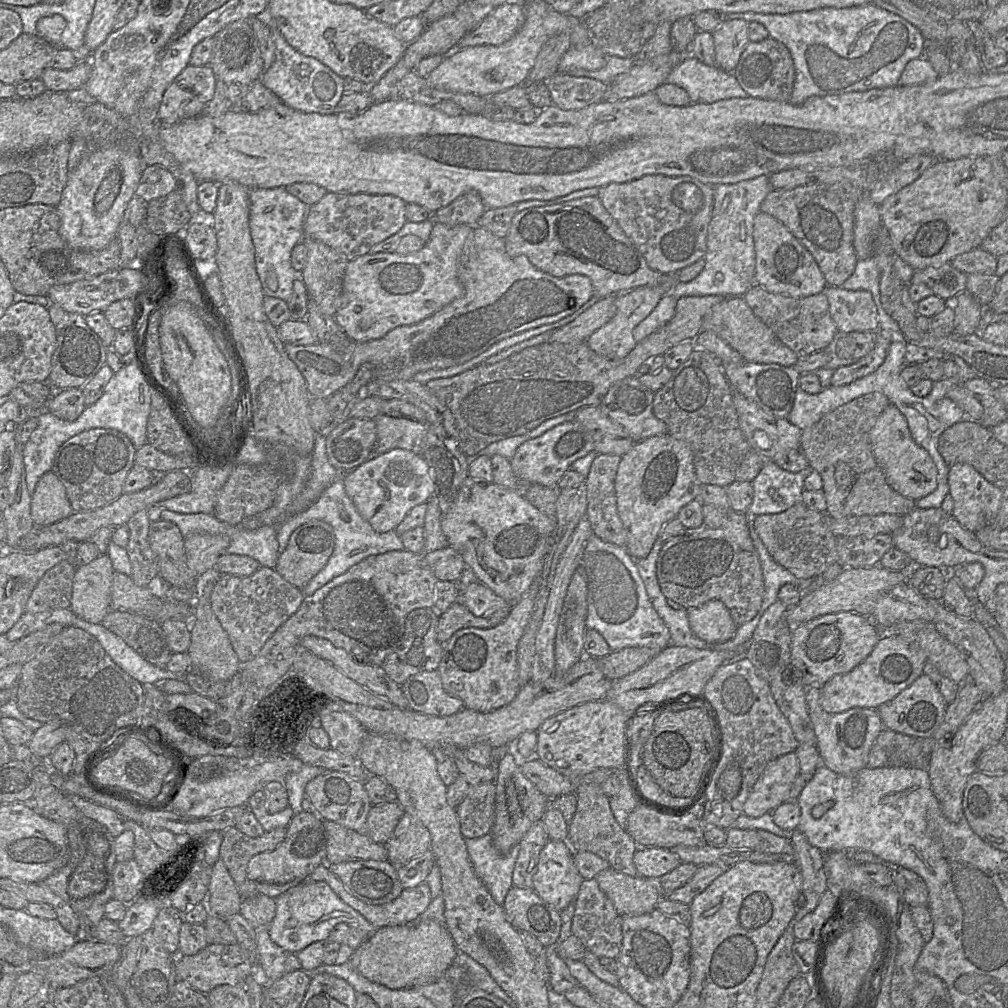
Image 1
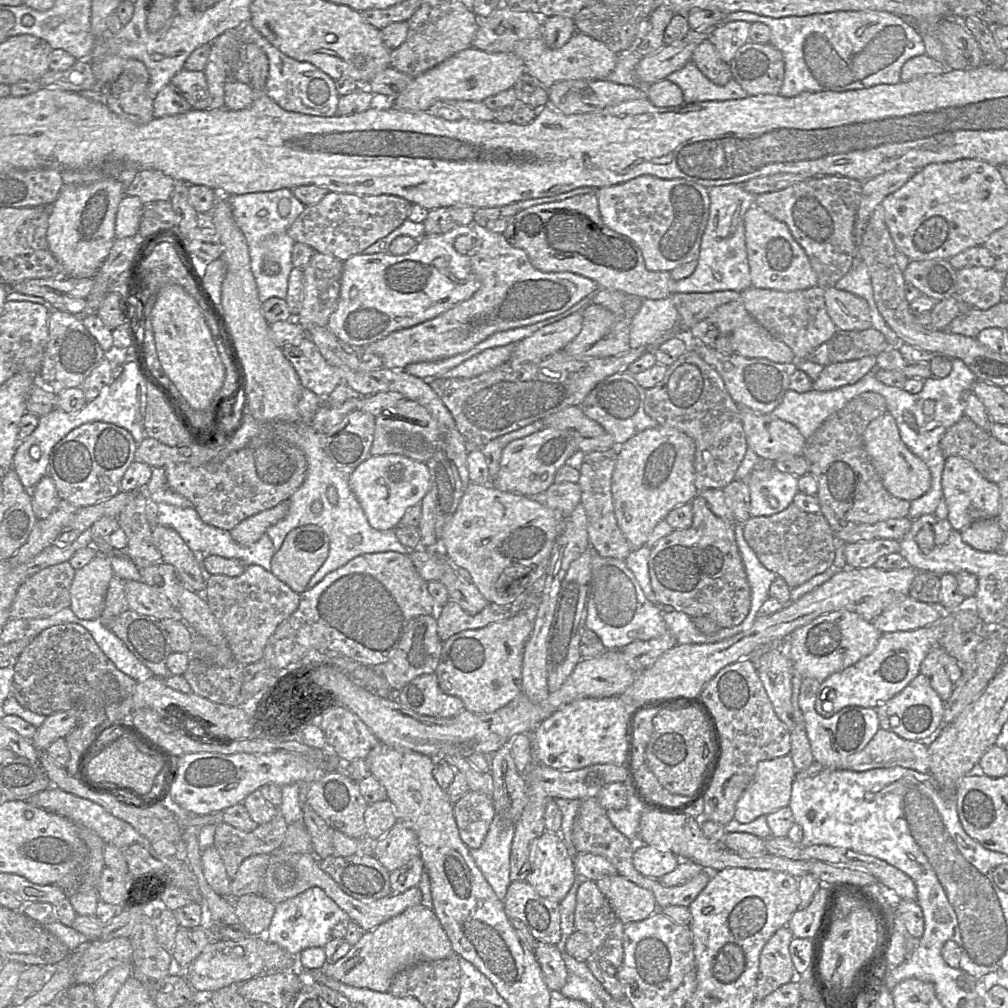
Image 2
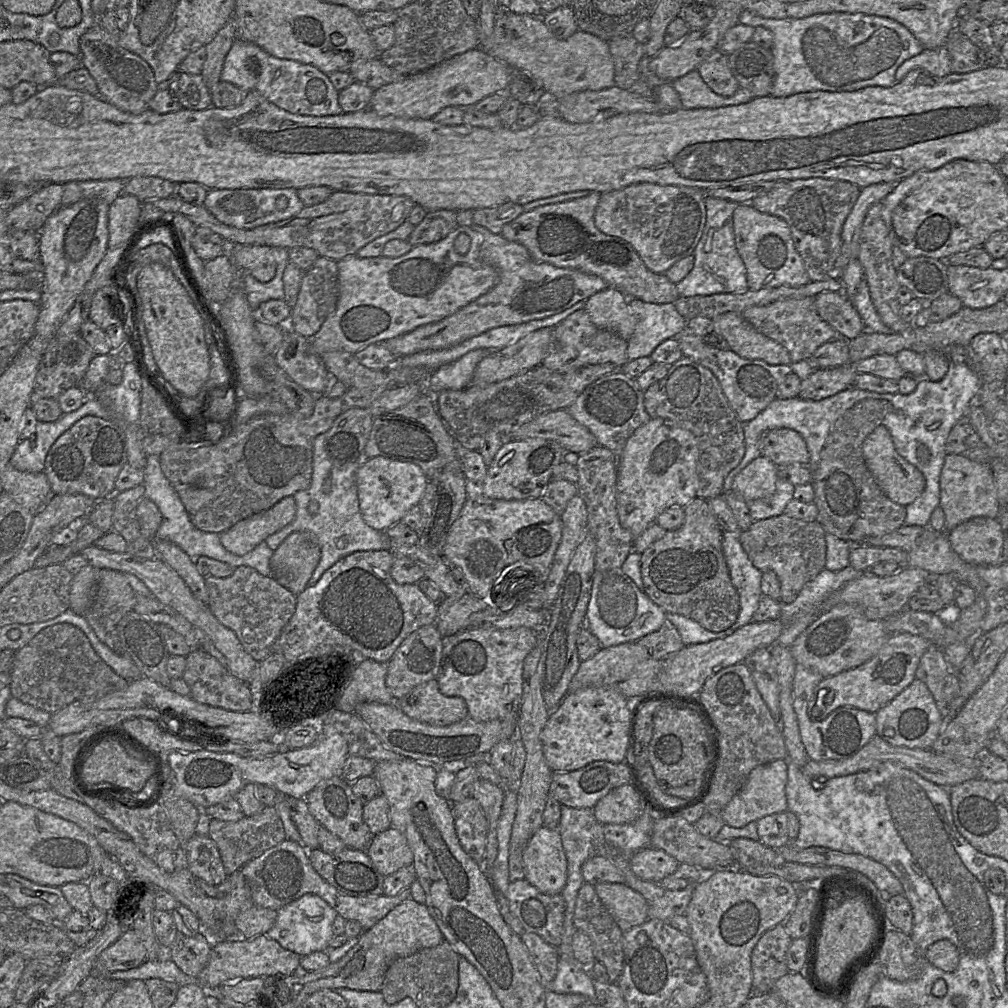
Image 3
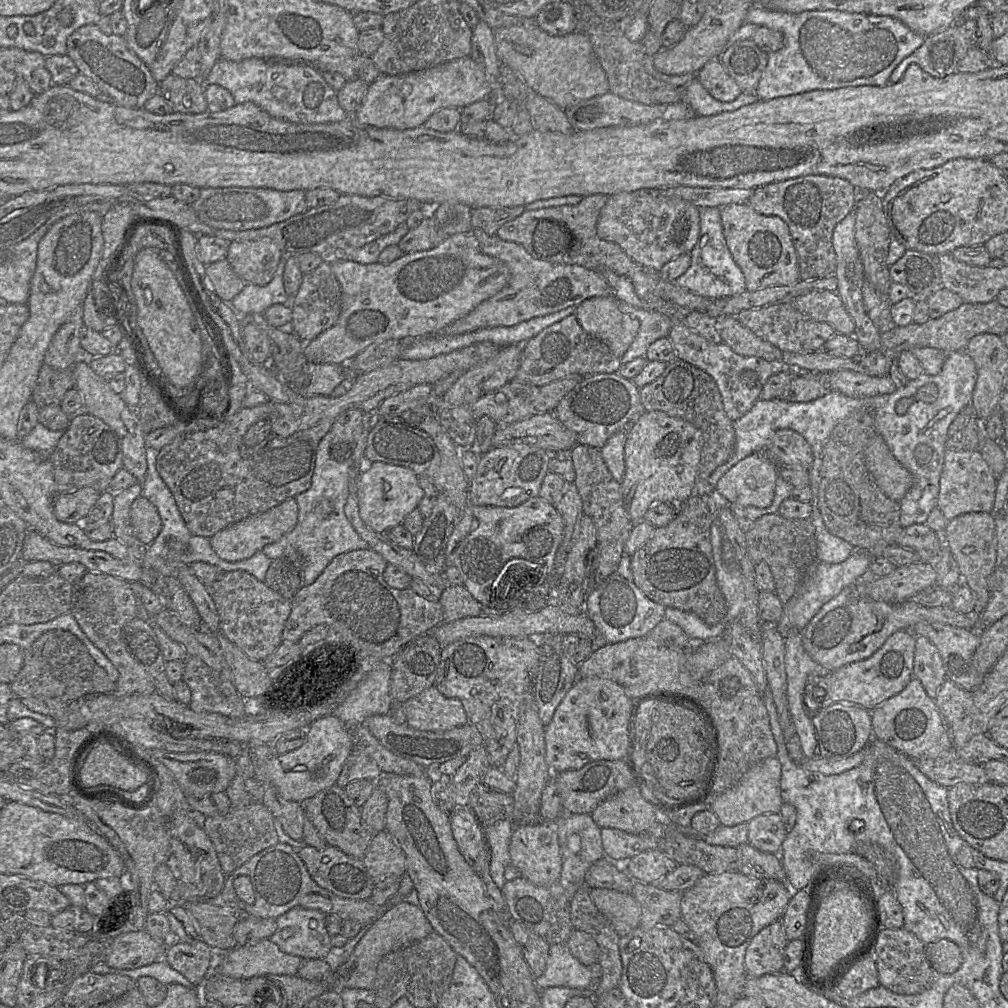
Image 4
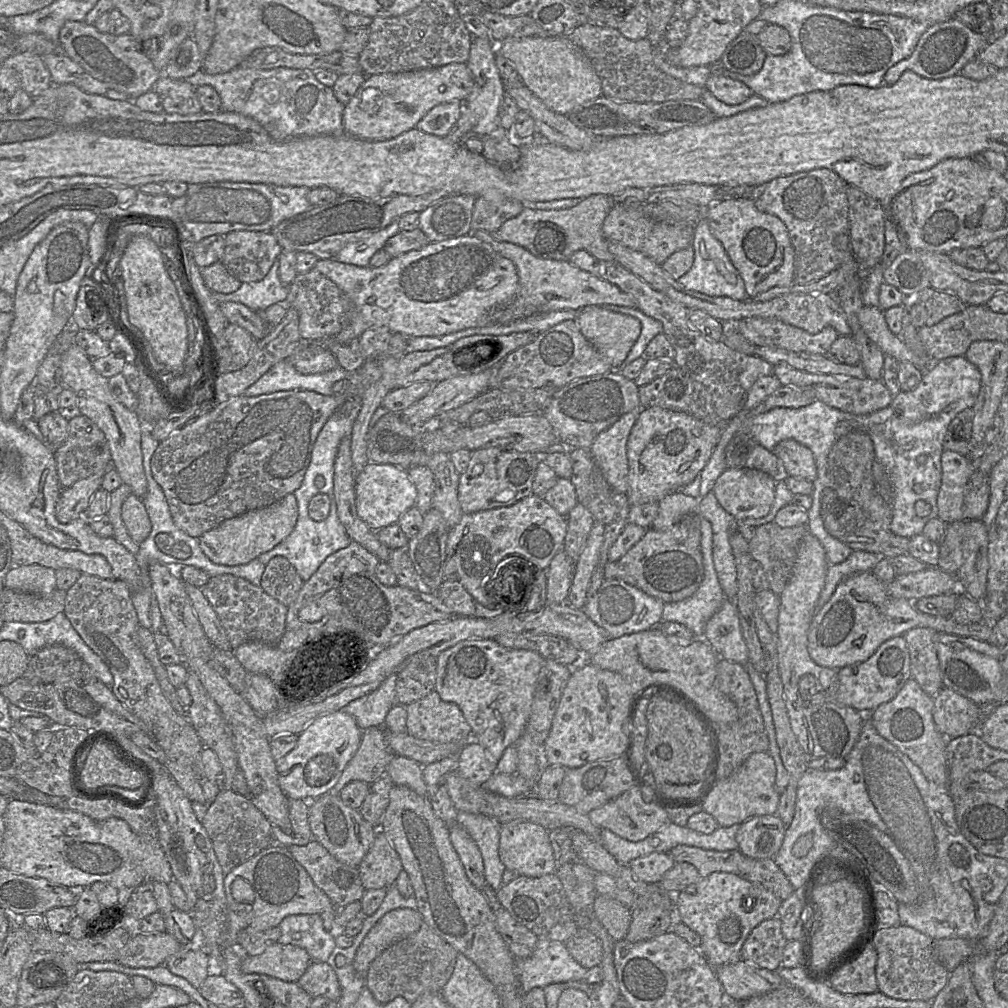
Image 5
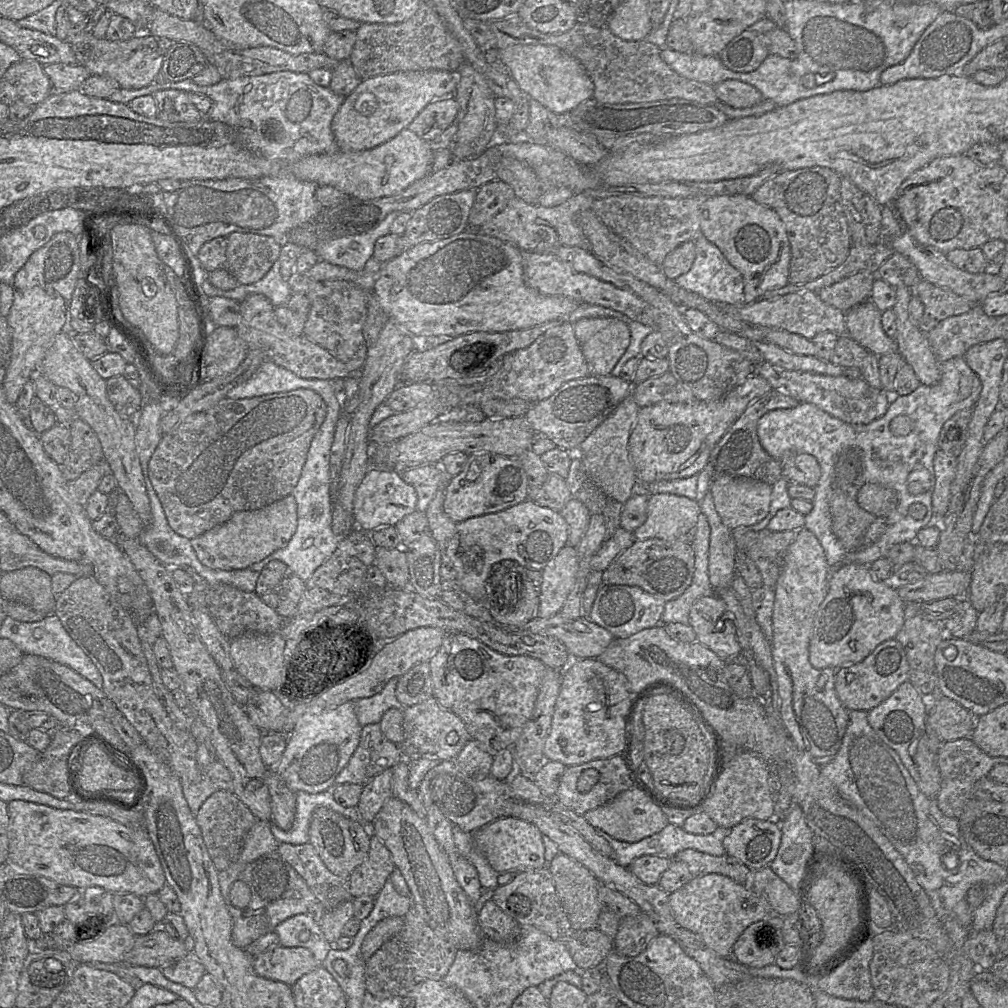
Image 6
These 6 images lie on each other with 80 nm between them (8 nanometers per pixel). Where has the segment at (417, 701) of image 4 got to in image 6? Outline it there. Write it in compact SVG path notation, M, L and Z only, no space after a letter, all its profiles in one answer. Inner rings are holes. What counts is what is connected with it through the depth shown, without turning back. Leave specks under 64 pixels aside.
M436 698L406 707L404 716L404 744L414 747L421 756L441 761L453 761L465 745L473 740L464 722L453 712L442 708Z

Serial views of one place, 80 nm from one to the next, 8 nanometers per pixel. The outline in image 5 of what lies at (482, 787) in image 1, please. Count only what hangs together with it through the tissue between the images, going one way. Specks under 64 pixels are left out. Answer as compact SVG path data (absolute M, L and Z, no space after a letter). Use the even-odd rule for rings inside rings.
M456 823L450 827L450 839L467 878L475 888L482 891L485 886L484 864L477 844L469 833Z

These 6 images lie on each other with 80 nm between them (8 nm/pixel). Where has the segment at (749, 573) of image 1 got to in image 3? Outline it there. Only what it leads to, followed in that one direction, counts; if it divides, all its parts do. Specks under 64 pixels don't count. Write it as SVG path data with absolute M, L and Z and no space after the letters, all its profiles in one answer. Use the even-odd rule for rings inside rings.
M695 497L684 506L684 521L675 530L667 530L662 538L641 553L641 576L645 594L666 613L677 613L699 622L704 628L719 632L731 627L739 614L739 595L733 586L722 550L724 531L711 512L707 500Z

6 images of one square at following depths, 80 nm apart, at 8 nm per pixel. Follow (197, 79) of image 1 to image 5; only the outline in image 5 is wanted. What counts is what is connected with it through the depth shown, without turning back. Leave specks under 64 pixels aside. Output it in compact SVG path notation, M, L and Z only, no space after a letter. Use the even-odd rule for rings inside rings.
M162 74L156 81L154 91L159 96L165 113L192 115L203 112L196 87L184 80Z

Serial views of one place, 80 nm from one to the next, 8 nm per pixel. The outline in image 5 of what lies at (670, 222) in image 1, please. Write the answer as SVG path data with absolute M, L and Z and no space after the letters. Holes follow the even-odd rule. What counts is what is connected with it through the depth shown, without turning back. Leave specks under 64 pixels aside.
M616 201L603 220L602 233L607 240L617 241L641 252L661 265L674 252L692 245L695 227L686 222L657 222L643 216L633 207Z

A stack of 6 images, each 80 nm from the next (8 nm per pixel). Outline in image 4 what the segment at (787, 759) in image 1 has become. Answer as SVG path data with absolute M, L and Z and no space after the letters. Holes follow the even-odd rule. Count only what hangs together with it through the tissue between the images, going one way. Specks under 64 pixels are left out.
M777 757L766 758L753 765L733 788L713 796L708 802L708 808L718 817L720 824L734 826L748 823L762 814L779 813L784 803L781 788L781 763Z

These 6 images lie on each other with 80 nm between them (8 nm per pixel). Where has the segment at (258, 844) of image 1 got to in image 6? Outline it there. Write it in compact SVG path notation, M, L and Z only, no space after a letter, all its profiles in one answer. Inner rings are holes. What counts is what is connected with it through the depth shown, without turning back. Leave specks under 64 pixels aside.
M219 790L212 794L200 807L195 816L201 829L203 841L218 871L226 870L239 856L244 839L258 821L250 809L232 792Z

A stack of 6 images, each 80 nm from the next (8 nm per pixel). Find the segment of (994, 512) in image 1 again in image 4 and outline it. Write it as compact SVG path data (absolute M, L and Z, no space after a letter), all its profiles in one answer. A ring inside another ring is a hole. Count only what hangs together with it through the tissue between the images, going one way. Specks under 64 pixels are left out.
M947 450L940 476L940 490L937 507L942 512L947 523L958 516L983 512L991 514L994 507L996 481L988 464L977 451Z

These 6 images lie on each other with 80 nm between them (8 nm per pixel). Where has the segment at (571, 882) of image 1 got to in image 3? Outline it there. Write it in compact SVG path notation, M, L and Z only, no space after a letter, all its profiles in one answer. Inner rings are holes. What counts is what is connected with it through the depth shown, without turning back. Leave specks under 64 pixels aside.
M542 826L523 851L525 879L545 894L559 894L567 881L567 859L557 828Z

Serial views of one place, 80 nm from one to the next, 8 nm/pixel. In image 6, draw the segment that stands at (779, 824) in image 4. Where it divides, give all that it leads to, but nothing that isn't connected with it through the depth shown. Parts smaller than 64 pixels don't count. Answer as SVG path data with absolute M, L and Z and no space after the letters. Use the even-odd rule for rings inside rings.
M747 818L730 829L723 846L726 854L756 871L769 866L775 858L781 837L779 822L775 819Z

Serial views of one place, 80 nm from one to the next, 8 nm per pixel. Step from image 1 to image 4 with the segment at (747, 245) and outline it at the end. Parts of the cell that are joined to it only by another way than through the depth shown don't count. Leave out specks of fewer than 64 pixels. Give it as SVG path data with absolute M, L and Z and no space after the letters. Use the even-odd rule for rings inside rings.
M719 207L700 208L699 236L690 255L690 267L673 281L679 287L708 298L735 296L746 291L743 272L735 263L725 241ZM618 301L620 311L634 316L640 322L640 327L633 342L620 358L621 364L638 357L645 357L648 347L657 339L668 337L671 320L668 316L650 310L636 308L626 302Z

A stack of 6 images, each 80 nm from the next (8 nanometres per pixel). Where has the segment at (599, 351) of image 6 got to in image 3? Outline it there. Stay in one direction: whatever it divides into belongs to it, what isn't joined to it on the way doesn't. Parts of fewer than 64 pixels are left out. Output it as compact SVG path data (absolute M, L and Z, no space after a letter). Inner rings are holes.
M607 287L590 296L584 305L591 322L598 328L611 331L628 341L637 318L628 310L629 298L618 289Z

